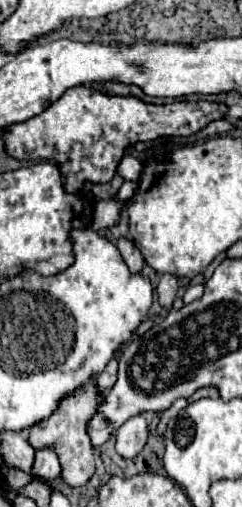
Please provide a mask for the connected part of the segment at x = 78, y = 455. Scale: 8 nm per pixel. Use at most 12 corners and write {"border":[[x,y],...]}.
{"border":[[95,378],[29,426],[35,450],[53,448],[69,486],[95,474],[89,418],[101,406]]}

